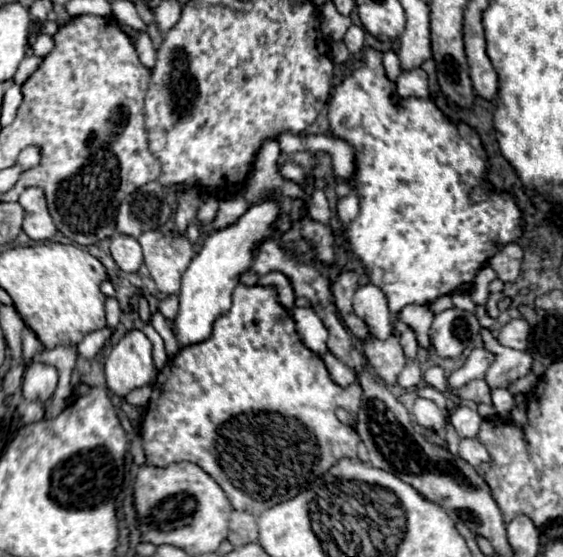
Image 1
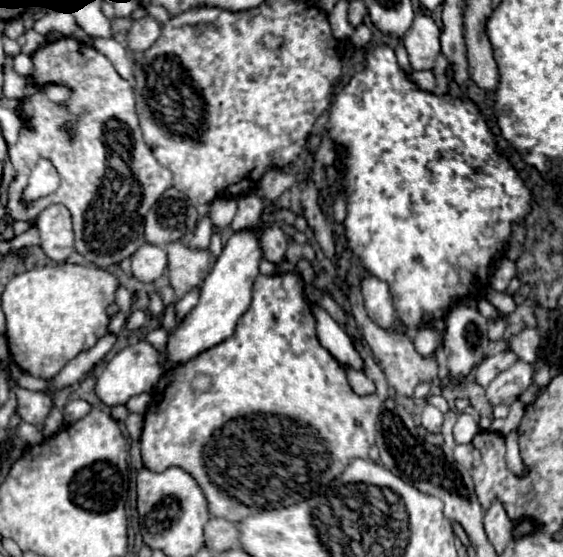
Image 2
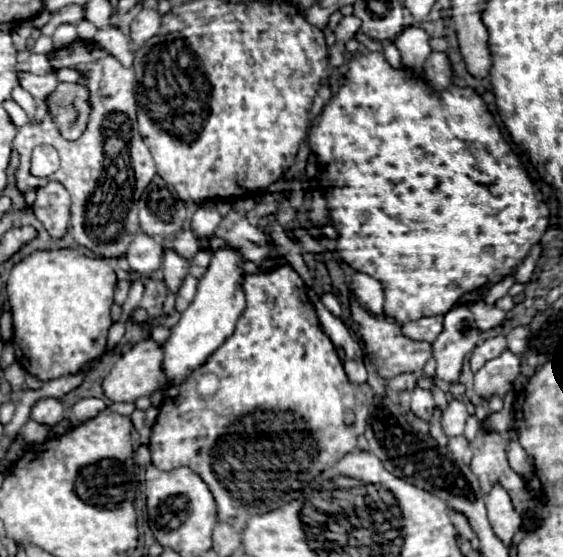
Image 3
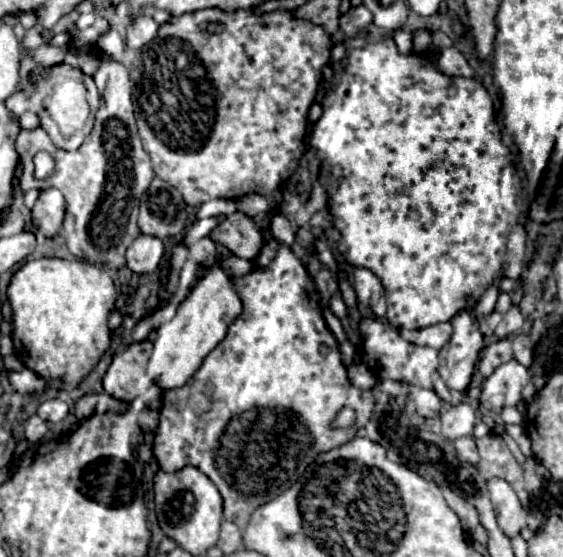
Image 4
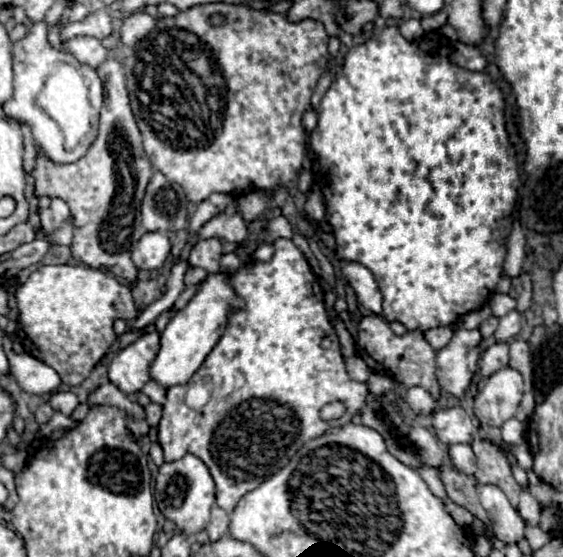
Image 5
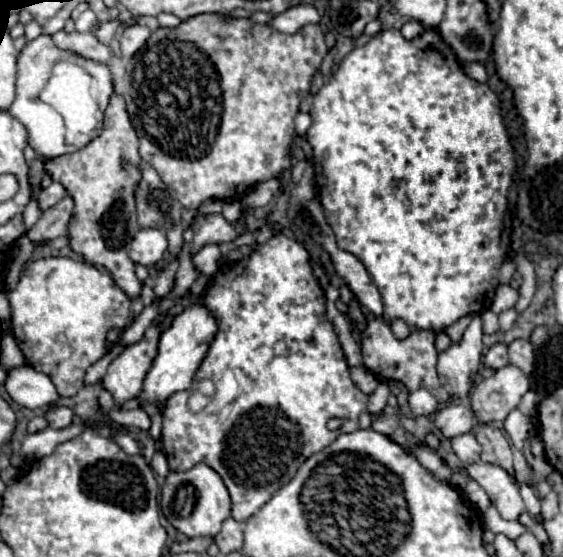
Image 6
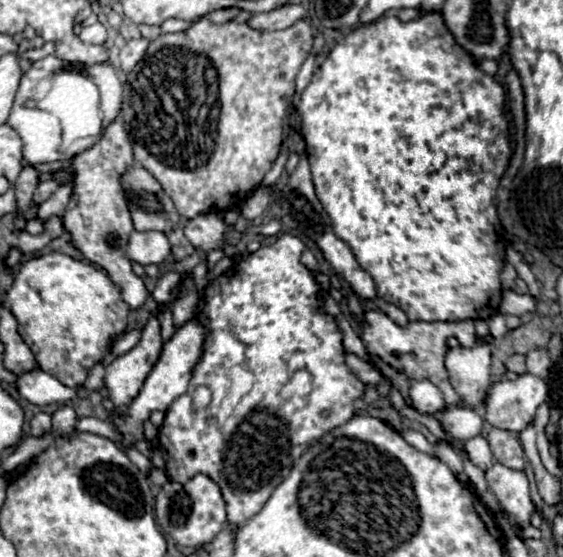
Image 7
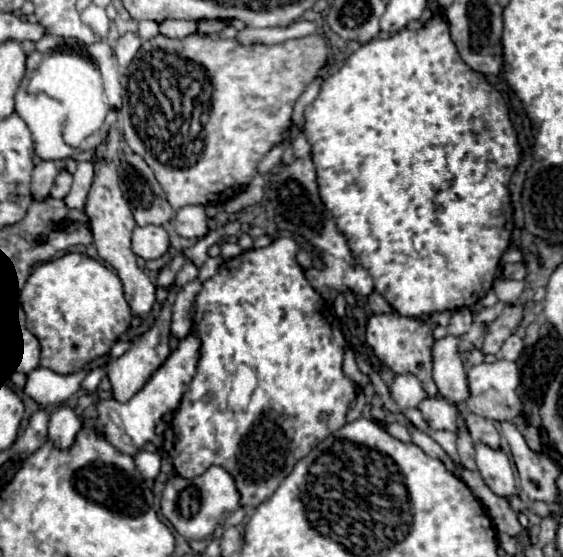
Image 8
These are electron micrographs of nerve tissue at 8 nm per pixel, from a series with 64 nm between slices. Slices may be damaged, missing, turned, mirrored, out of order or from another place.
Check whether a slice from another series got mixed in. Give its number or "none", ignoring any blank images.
none

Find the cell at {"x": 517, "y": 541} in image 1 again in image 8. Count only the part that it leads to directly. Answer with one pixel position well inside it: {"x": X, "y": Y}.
{"x": 494, "y": 466}

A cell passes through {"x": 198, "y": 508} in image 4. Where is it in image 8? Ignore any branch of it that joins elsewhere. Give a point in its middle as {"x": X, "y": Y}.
{"x": 196, "y": 507}

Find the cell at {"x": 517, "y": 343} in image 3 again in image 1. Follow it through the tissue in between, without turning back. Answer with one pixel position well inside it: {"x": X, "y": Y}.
{"x": 514, "y": 335}

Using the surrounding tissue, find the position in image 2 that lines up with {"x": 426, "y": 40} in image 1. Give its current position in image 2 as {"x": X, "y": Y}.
{"x": 434, "y": 47}

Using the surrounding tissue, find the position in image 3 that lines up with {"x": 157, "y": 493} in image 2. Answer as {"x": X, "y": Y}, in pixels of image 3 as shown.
{"x": 163, "y": 493}

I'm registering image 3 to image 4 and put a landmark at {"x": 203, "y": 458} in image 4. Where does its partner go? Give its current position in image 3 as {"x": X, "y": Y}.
{"x": 202, "y": 458}

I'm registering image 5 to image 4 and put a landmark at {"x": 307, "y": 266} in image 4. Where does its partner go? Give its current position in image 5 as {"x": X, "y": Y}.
{"x": 309, "y": 267}

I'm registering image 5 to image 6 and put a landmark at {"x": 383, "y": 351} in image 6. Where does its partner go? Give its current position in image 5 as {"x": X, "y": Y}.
{"x": 379, "y": 345}

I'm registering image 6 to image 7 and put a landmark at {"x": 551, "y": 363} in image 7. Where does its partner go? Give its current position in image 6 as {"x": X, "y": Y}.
{"x": 535, "y": 358}

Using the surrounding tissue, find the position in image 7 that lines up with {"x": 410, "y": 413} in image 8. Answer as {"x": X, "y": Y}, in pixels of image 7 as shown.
{"x": 425, "y": 418}

